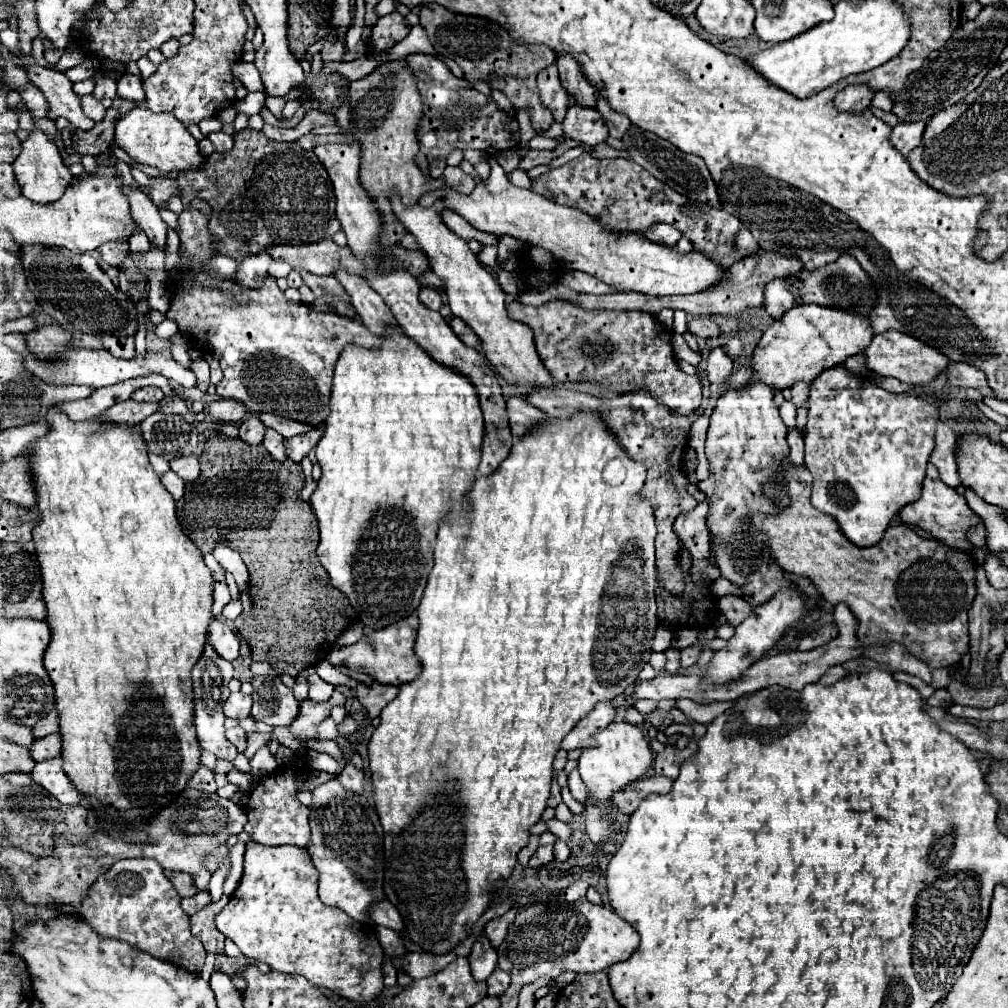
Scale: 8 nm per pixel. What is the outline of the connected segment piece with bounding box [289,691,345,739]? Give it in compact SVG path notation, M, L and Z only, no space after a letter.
M335 691L329 701L323 703L315 703L309 698L304 699L295 723L289 725L289 731L297 735L297 739L315 739L319 725L330 716L330 711L335 705L345 705L345 695L339 691Z

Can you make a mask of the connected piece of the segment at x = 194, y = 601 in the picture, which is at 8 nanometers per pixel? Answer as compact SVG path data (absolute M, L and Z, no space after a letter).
M57 405L49 407L47 415L45 415L47 423L49 423L49 433L45 433L45 437L39 437L37 441L33 441L29 445L29 465L31 465L31 481L33 481L33 489L35 489L35 495L37 495L37 513L39 513L39 519L37 519L37 525L33 527L33 543L35 543L35 553L37 553L37 561L41 565L41 579L43 579L43 599L45 599L45 605L47 605L47 623L49 623L49 629L51 629L51 641L47 645L47 651L45 651L45 669L55 685L55 705L57 705L57 711L59 711L59 731L61 731L61 737L63 737L63 767L65 767L65 773L69 775L71 783L83 793L87 795L87 801L91 803L91 807L99 807L99 805L113 805L115 809L119 811L137 811L137 809L147 809L147 807L153 807L153 809L159 809L163 805L167 805L169 801L163 801L165 797L169 795L175 795L175 793L181 793L181 789L185 789L185 783L187 779L191 777L191 773L195 773L195 769L199 767L199 743L197 743L197 737L195 737L195 727L193 727L193 687L191 687L191 669L193 665L197 663L197 659L201 657L203 653L203 647L205 647L205 637L207 637L207 627L211 623L211 603L213 603L213 577L211 577L211 571L209 567L203 563L203 557L201 557L201 551L193 545L193 541L183 533L179 521L177 521L177 513L175 513L175 501L173 497L167 493L167 489L163 487L161 483L161 477L153 471L151 463L149 463L149 457L147 457L147 443L143 439L143 435L137 431L137 427L125 427L125 425L119 425L119 423L109 423L109 421L103 421L101 417L93 417L93 419L87 419L87 421L79 421L79 423L73 423Z

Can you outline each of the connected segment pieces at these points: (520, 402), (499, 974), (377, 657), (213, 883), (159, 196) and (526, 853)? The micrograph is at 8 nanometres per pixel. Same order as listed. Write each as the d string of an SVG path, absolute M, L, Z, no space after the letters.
M509 397L507 399L507 413L509 413L509 427L511 427L513 437L523 435L533 421L539 421L543 417L543 411L529 405L521 397Z
M499 967L489 975L489 979L487 979L487 993L491 995L491 997L501 997L507 989L509 989L509 981L511 981L511 977L509 977L509 973L505 973L505 971L501 971Z
M411 614L407 619L400 619L399 623L377 629L375 631L375 639L371 643L371 639L361 637L355 645L351 647L341 647L341 649L333 649L329 653L329 661L335 665L341 665L349 671L361 671L371 675L377 683L389 683L389 685L401 685L407 683L411 679L417 677L419 673L419 661L413 653L413 643L415 643L415 635L417 635L417 615Z
M229 854L226 855L225 861L219 866L211 876L209 882L209 893L211 895L212 901L216 902L223 896L222 885L226 879L226 876L230 870L230 859Z
M155 179L155 181L153 181L153 189L145 191L145 193L151 197L151 201L153 201L155 205L163 205L163 207L165 207L165 201L167 201L171 195L179 193L179 187L177 187L177 183L173 183L171 179Z
M531 835L529 841L530 842L523 847L517 855L518 862L523 866L528 866L529 859L539 846L539 837Z

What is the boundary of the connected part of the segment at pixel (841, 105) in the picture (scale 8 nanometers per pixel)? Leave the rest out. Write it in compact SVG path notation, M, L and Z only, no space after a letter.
M849 85L843 91L839 91L833 99L833 105L839 111L863 111L869 107L873 99L873 91L867 85Z

